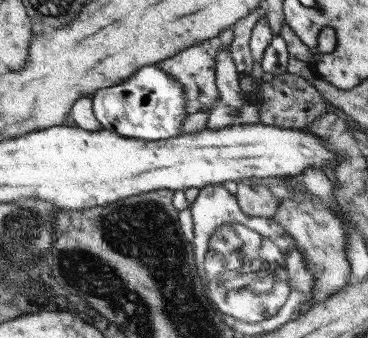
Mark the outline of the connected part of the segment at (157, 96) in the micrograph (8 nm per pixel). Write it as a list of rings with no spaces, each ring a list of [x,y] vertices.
[[[159,66],[140,67],[117,85],[96,89],[91,97],[92,113],[102,129],[123,137],[157,141],[177,137],[181,124],[188,116],[184,87]]]

